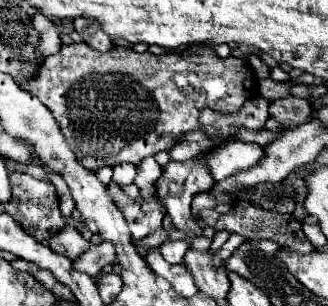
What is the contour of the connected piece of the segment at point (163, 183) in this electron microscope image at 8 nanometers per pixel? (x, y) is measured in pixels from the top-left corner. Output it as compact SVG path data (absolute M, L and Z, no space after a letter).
M206 154L186 160L186 162L170 162L164 170L162 176L156 180L156 196L160 200L166 202L168 214L172 218L172 224L184 232L184 234L192 234L192 236L200 236L202 234L202 226L198 224L198 220L190 218L190 202L198 192L210 192L214 188L216 180L210 176L208 164L206 164Z

